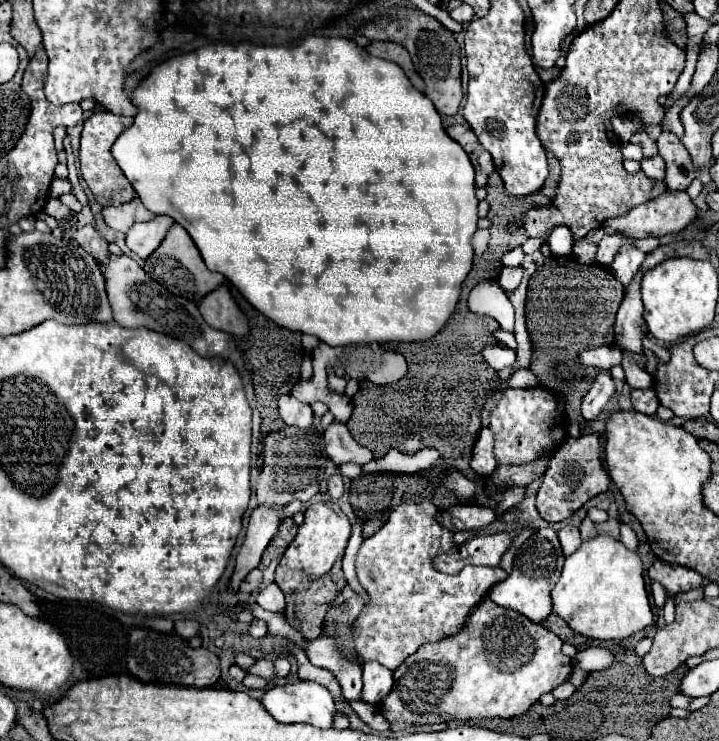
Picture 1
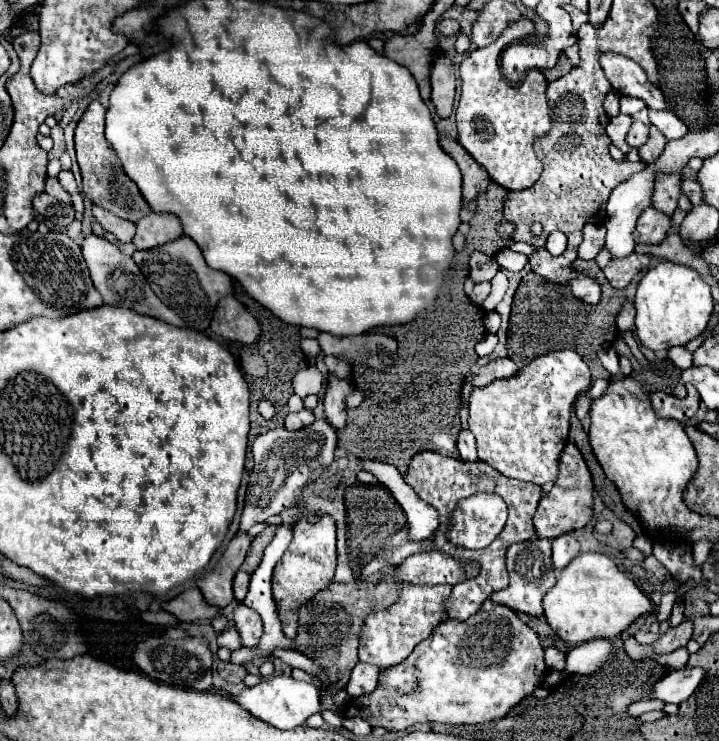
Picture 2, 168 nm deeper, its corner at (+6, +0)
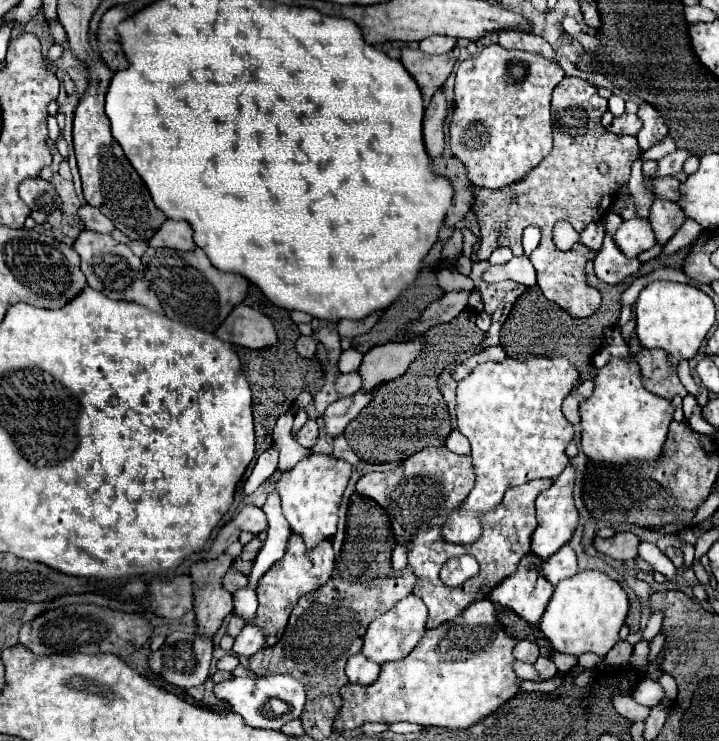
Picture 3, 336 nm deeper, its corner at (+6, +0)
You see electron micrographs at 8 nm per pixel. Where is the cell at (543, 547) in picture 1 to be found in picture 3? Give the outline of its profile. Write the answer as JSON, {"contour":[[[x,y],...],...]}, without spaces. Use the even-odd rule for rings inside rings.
{"contour":[[[524,555],[516,571],[492,589],[490,601],[512,609],[530,625],[538,625],[554,593],[554,587],[542,575],[542,567],[544,561],[540,557]]]}

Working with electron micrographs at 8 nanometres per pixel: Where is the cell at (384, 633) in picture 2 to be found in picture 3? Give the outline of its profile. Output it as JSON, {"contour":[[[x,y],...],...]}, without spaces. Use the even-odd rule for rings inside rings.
{"contour":[[[408,595],[408,599],[402,599],[388,613],[380,615],[378,619],[374,619],[368,625],[368,631],[364,635],[362,653],[380,665],[388,663],[388,661],[404,659],[414,649],[414,645],[418,645],[418,641],[424,637],[426,619],[428,619],[428,609],[426,609],[424,601],[420,601],[420,597],[416,597],[416,595]]]}

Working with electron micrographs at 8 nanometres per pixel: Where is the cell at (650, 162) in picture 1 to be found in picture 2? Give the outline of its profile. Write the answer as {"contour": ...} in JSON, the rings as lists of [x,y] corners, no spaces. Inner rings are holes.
{"contour":[[[652,125],[652,127],[650,127],[650,139],[638,149],[642,163],[646,163],[646,165],[654,163],[654,161],[662,155],[666,143],[668,143],[668,139],[666,139],[666,137]]]}

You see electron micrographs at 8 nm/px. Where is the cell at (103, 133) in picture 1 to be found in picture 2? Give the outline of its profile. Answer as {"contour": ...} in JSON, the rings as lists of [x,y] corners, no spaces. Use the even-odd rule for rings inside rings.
{"contour":[[[92,101],[76,127],[74,142],[78,165],[82,171],[82,191],[94,205],[136,223],[140,217],[150,213],[150,207],[144,201],[144,197],[140,195],[138,187],[122,171],[118,157],[114,155],[112,147],[106,143],[104,119],[106,119],[106,107],[102,107],[98,101]]]}

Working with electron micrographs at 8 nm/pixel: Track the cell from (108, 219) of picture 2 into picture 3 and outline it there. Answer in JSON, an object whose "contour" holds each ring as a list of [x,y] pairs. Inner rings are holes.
{"contour":[[[82,205],[78,207],[78,213],[76,213],[82,223],[84,223],[84,229],[90,229],[90,231],[96,231],[96,233],[110,233],[114,231],[114,223],[100,213],[100,209],[92,209],[90,205]]]}

